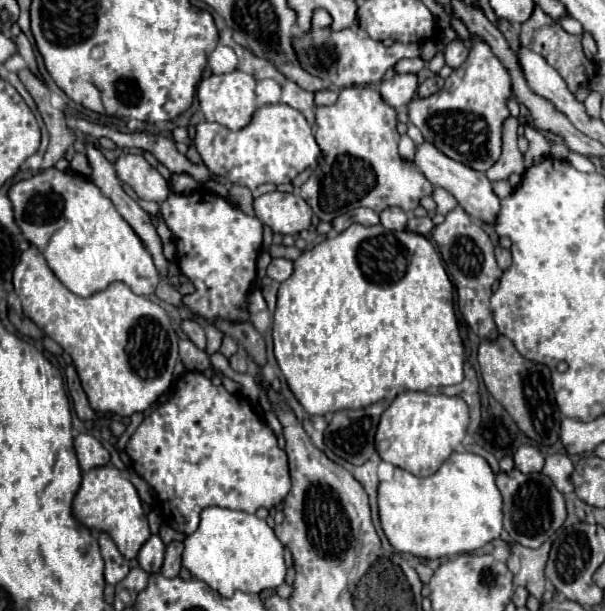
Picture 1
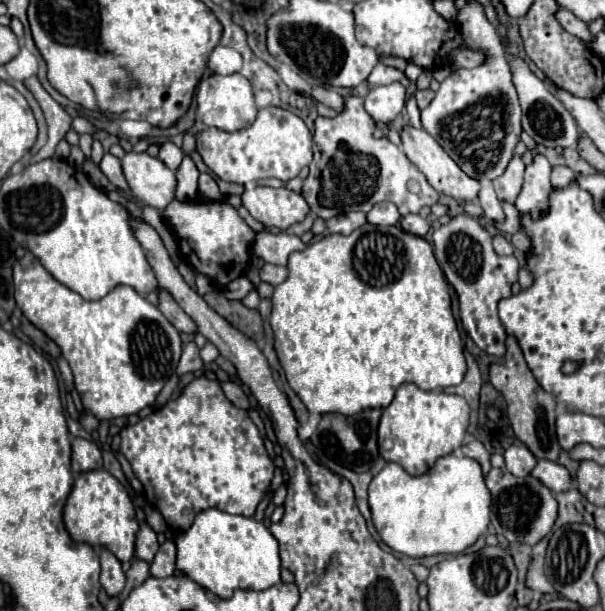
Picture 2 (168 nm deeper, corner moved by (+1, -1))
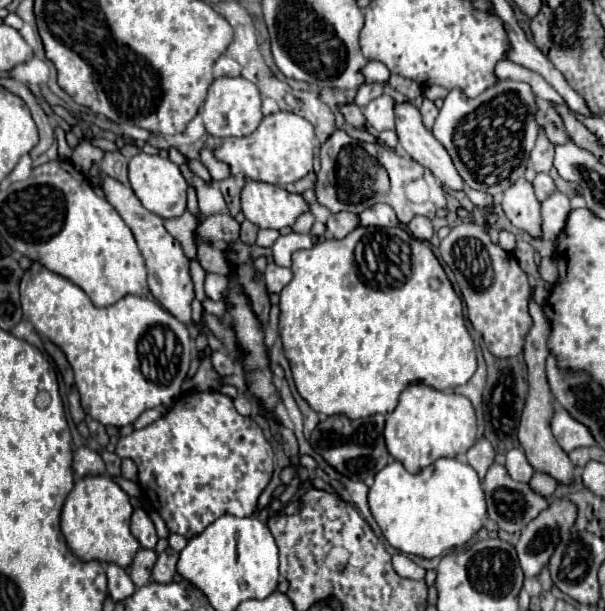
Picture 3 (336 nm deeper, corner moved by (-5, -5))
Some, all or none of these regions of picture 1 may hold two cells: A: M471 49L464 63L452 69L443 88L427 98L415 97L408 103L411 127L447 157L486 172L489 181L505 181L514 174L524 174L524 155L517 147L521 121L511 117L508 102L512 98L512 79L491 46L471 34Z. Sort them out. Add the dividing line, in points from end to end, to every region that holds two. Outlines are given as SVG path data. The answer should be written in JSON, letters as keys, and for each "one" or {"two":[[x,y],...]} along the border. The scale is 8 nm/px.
{"A":{"two":[[509,115],[502,127],[499,158],[485,171]]}}

